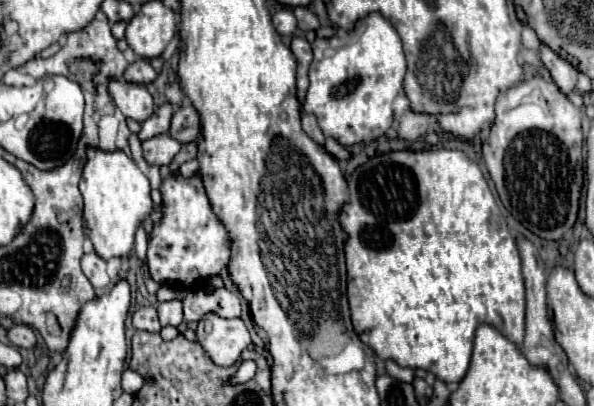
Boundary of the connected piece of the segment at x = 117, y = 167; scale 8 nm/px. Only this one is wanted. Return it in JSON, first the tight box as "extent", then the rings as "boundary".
{"extent":[80,148,154,260],"boundary":[[[88,148],[88,162],[80,180],[84,198],[84,232],[92,240],[96,254],[104,260],[130,256],[134,250],[134,236],[142,222],[152,214],[154,202],[150,196],[150,182],[122,150],[102,152]]]}

